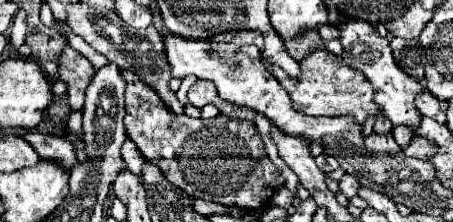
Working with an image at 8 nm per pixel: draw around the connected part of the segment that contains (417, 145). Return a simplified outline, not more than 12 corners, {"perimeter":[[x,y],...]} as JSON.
{"perimeter":[[415,135],[403,151],[409,157],[431,159],[437,145]]}

